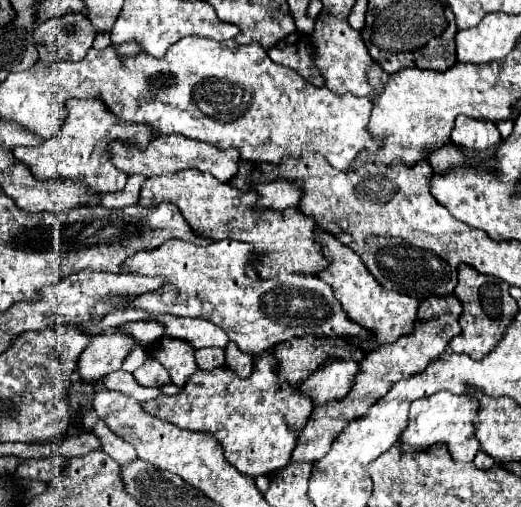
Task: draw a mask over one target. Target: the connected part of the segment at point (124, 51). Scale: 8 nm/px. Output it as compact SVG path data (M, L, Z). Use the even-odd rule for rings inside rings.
M129 41L129 43L121 43L121 45L115 45L115 49L117 49L117 53L119 53L119 57L133 57L133 55L139 55L143 49L137 45L137 43L133 43L133 41Z

